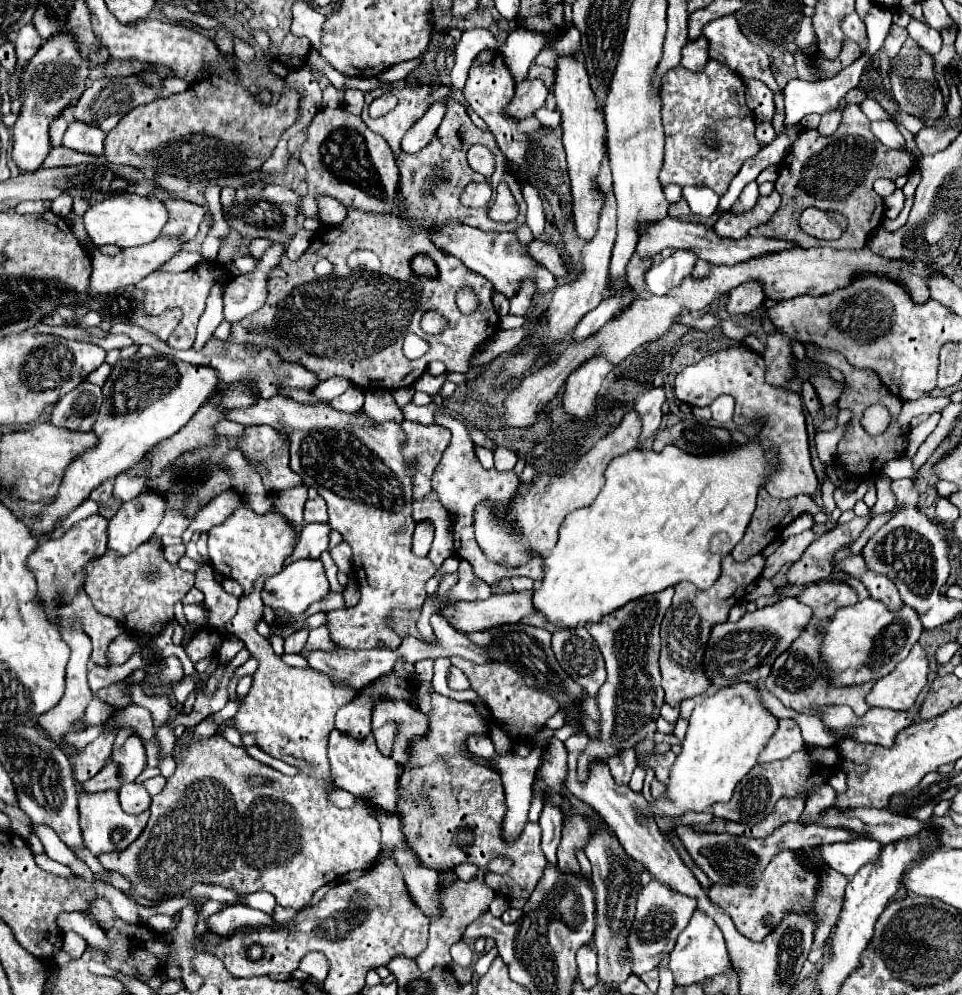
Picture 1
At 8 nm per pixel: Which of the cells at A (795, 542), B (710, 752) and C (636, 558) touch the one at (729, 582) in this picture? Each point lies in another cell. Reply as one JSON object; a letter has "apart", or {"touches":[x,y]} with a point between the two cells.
{"A":{"touches":[763,568]},"B":{"touches":[705,692]},"C":{"touches":[708,587]}}

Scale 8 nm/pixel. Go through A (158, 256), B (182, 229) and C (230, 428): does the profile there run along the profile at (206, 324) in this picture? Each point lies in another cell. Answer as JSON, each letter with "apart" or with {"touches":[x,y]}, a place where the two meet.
{"A":"apart","B":"apart","C":"apart"}

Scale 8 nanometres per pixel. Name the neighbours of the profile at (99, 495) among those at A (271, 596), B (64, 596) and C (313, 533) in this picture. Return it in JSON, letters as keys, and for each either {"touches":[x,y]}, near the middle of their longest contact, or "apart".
{"A":"apart","B":{"touches":[102,516]},"C":"apart"}

